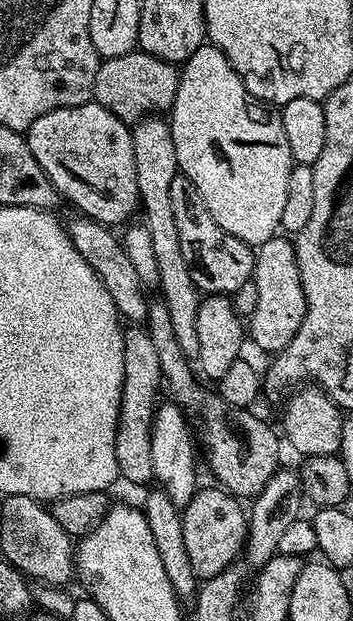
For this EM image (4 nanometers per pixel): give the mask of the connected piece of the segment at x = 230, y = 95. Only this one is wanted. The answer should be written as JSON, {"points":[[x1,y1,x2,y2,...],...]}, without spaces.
{"points":[[212,43,201,45,195,55,183,62,179,72,179,91,175,91,175,103,167,113,178,170,195,183,211,219,215,219,227,235,235,235,235,239,251,247,267,243,267,239,278,236,281,229,283,207,287,203,287,179,291,179,295,164,291,147,287,147,280,112,247,91,227,55]]}

